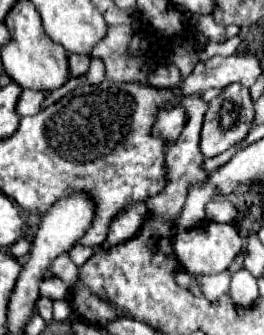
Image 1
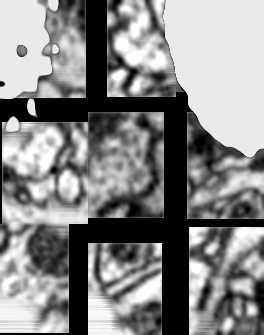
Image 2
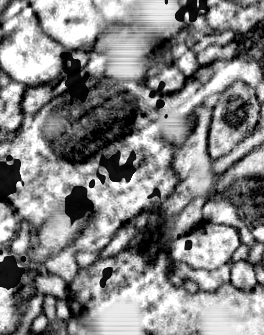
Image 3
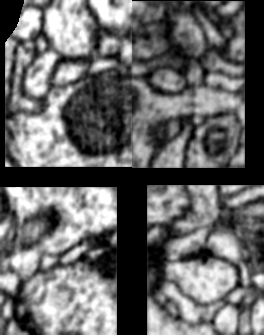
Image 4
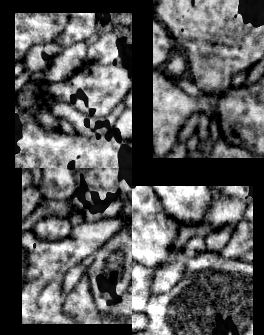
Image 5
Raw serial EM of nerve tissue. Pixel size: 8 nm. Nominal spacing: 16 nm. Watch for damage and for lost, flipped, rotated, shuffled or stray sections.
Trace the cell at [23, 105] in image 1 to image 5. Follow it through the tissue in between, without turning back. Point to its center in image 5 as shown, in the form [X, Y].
[168, 276]

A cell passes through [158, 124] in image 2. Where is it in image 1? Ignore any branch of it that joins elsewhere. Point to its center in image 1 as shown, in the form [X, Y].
[172, 121]

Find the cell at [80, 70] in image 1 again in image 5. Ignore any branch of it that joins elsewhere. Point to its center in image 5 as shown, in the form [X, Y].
[196, 245]

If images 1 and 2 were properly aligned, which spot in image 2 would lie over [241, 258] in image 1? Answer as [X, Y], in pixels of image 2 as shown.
[64, 156]

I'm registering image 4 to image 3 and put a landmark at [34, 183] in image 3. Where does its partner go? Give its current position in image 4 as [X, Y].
[45, 158]

